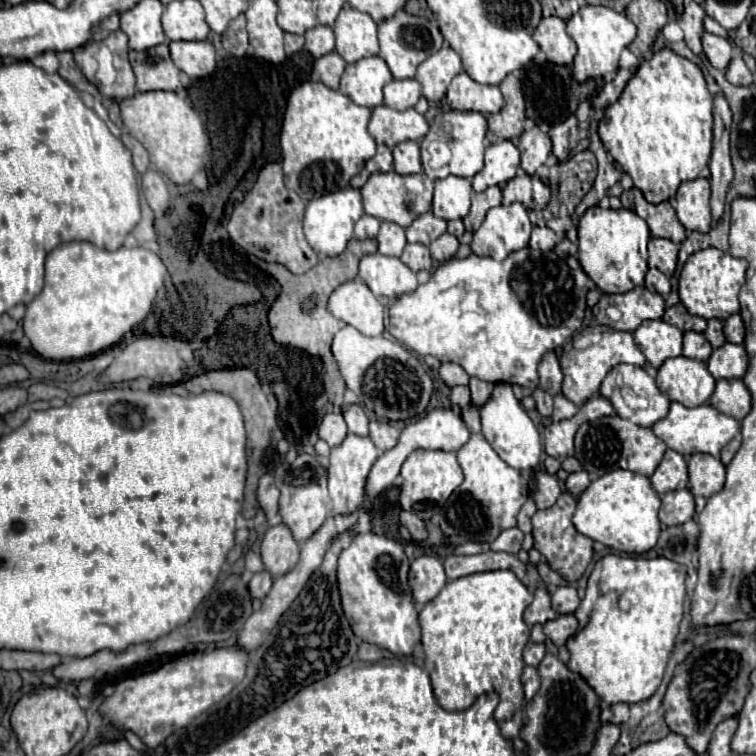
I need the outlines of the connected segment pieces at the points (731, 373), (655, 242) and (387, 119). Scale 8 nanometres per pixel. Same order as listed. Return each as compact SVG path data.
M726 343L714 349L706 365L714 379L740 379L748 369L748 353L744 345Z
M652 239L648 243L648 265L660 269L666 277L672 277L678 261L678 245L666 239Z
M378 105L372 111L368 125L368 131L376 139L376 143L388 145L390 149L402 141L422 141L428 129L430 127L424 115L420 115L416 109L398 111L388 105Z

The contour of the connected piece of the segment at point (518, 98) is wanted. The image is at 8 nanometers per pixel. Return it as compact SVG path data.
M508 75L500 83L500 91L504 95L504 109L496 115L488 115L488 133L486 139L496 143L496 139L516 141L524 131L524 95L520 89L520 81L514 75Z

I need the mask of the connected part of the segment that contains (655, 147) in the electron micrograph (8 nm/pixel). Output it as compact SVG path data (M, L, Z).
M670 49L654 53L650 61L642 61L636 75L628 81L620 99L604 109L604 117L598 125L598 135L606 151L628 173L648 203L662 203L674 197L682 181L696 179L708 165L712 151L712 95L706 89L700 67Z

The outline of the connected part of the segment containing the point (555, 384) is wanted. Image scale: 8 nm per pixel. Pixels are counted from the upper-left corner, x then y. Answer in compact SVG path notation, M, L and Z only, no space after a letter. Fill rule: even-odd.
M554 353L544 355L544 359L538 365L538 375L540 375L540 389L546 389L552 397L556 397L562 385L562 371Z

